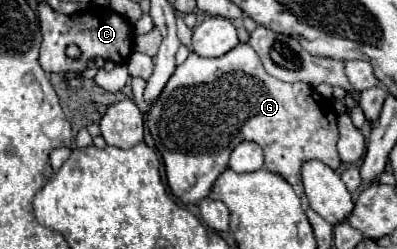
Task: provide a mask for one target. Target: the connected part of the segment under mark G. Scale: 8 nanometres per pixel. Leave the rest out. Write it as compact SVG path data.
M249 44L235 46L235 50L229 50L223 54L223 58L203 58L191 52L187 60L177 66L161 96L155 100L147 118L147 126L157 150L163 156L169 188L185 204L197 204L209 196L213 182L229 168L231 150L239 142L259 144L265 152L265 168L279 174L295 188L301 186L299 170L303 162L319 160L333 170L341 166L341 158L337 154L337 114L331 100L323 98L313 86L307 86L305 82L281 82L269 76Z

